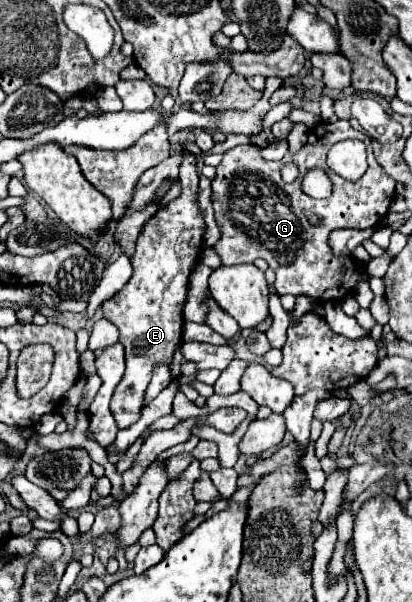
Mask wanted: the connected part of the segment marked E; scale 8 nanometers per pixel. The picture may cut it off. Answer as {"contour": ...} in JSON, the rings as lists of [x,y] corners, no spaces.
{"contour":[[[183,149],[183,163],[179,167],[179,181],[183,193],[179,199],[171,201],[167,207],[159,209],[141,229],[137,239],[137,249],[131,257],[133,263],[133,277],[129,283],[113,295],[109,301],[103,303],[103,317],[109,319],[119,329],[119,343],[125,347],[125,361],[127,369],[117,385],[111,411],[117,419],[119,429],[133,425],[139,419],[139,411],[143,407],[141,395],[151,379],[151,369],[155,361],[169,363],[173,359],[175,347],[181,343],[183,331],[183,303],[187,295],[187,279],[193,271],[195,263],[201,255],[201,243],[205,233],[205,221],[195,205],[197,199],[197,157]]]}

